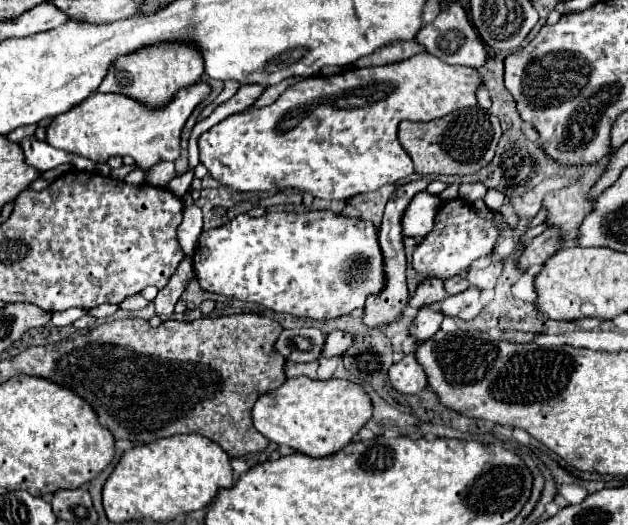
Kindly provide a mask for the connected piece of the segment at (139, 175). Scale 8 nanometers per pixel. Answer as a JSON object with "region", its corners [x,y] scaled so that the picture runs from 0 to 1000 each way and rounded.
{"region":[[[309,158],[309,162],[299,162],[299,166],[290,166],[264,200],[248,204],[236,204],[204,181],[182,181],[182,177],[146,177],[146,185],[140,185],[137,192],[131,192],[127,200],[118,200],[118,208],[92,219],[80,238],[76,238],[76,261],[73,269],[89,280],[89,284],[102,284],[102,288],[111,288],[111,291],[121,291],[121,295],[131,295],[131,299],[140,299],[153,310],[169,310],[172,299],[210,299],[217,307],[217,318],[201,333],[201,349],[207,352],[226,352],[229,345],[229,330],[232,322],[239,322],[242,314],[255,310],[255,307],[277,307],[283,295],[287,295],[287,253],[290,253],[290,242],[293,234],[299,230],[303,215],[334,181],[338,166],[331,158]]]}

